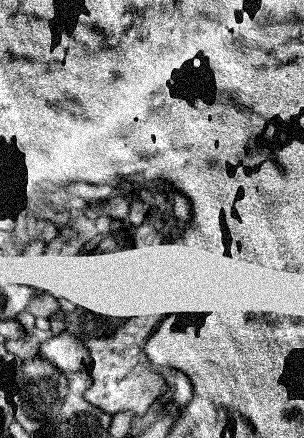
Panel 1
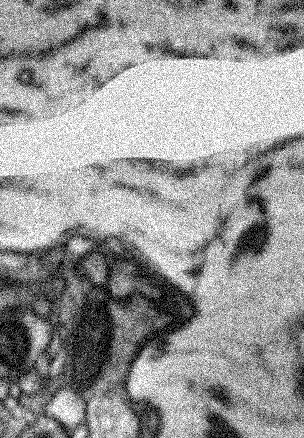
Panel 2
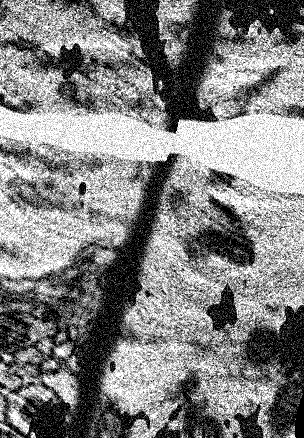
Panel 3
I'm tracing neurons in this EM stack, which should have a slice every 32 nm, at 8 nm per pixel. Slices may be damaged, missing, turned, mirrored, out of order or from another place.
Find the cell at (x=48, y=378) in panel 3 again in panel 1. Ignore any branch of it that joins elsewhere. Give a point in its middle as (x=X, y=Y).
(x=69, y=353)

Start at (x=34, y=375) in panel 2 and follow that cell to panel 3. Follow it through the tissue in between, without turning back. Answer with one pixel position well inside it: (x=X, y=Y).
(x=29, y=356)

